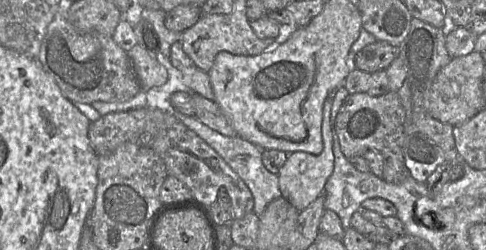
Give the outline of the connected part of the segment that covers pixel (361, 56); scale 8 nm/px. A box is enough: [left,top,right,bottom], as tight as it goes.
[353,40,399,74]

